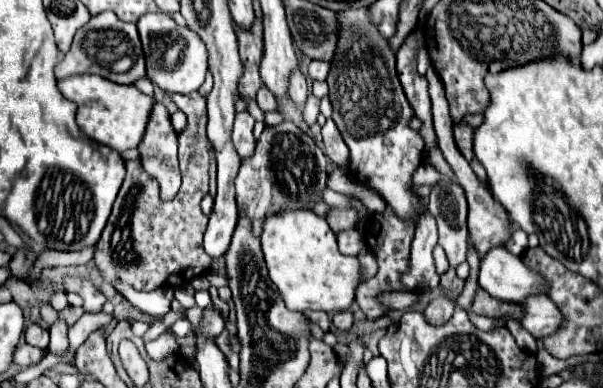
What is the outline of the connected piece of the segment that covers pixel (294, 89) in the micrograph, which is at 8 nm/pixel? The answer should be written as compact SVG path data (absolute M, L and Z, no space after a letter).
M300 69L292 71L292 75L290 75L288 95L290 95L290 99L298 105L298 109L300 109L300 111L304 109L304 103L306 103L306 93L308 93L308 87L306 87L306 77L302 75L302 71L300 71Z

